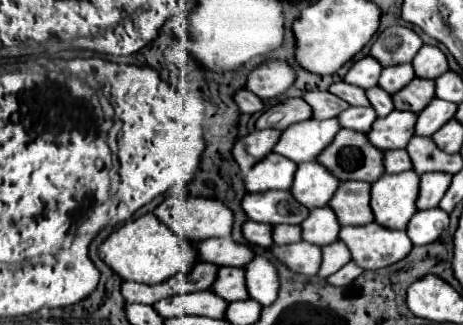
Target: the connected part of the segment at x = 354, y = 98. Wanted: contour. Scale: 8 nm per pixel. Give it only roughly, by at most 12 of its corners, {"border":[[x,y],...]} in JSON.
{"border":[[345,81],[333,83],[329,91],[353,107],[369,105],[361,87]]}

